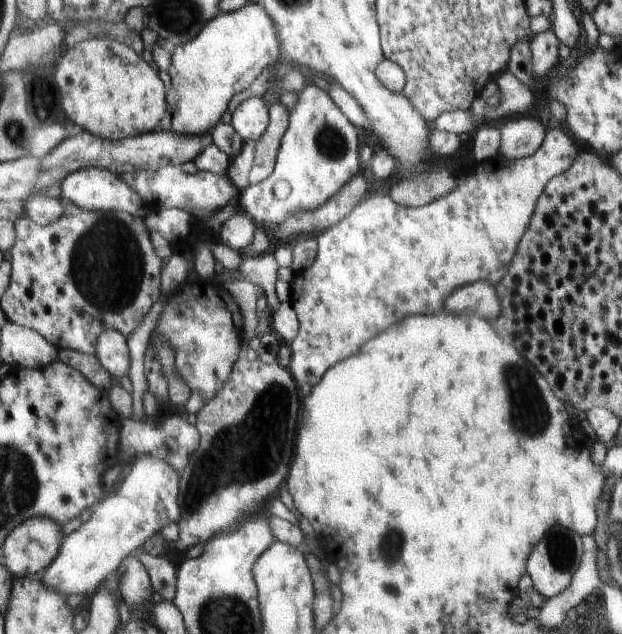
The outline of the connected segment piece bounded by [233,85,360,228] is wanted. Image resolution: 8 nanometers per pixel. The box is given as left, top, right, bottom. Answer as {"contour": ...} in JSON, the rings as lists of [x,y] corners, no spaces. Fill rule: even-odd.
{"contour":[[[306,85],[299,93],[298,103],[289,118],[274,172],[262,182],[248,185],[233,202],[257,227],[273,224],[278,228],[286,218],[298,212],[320,209],[344,190],[360,170],[359,136],[324,90],[316,88],[316,85]]]}

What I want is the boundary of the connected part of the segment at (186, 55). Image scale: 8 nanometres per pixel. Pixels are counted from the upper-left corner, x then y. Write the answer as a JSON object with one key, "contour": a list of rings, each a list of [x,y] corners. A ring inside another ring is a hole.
{"contour":[[[247,2],[245,7],[238,11],[221,12],[216,15],[194,40],[184,46],[179,46],[173,52],[168,72],[173,85],[168,92],[168,114],[160,126],[160,132],[168,131],[196,137],[206,137],[211,134],[212,129],[219,124],[220,120],[227,119],[227,106],[231,98],[236,93],[250,88],[250,84],[254,84],[254,78],[261,76],[260,72],[264,68],[270,69],[272,64],[277,64],[278,56],[280,56],[279,35],[271,16],[268,16],[268,12],[261,4]]]}

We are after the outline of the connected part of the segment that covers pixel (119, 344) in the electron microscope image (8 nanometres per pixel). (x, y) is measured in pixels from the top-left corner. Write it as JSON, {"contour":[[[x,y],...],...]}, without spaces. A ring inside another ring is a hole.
{"contour":[[[106,329],[99,336],[97,344],[97,355],[106,367],[108,372],[122,378],[128,376],[132,368],[130,360],[130,346],[128,346],[127,336],[124,336],[119,330]]]}

